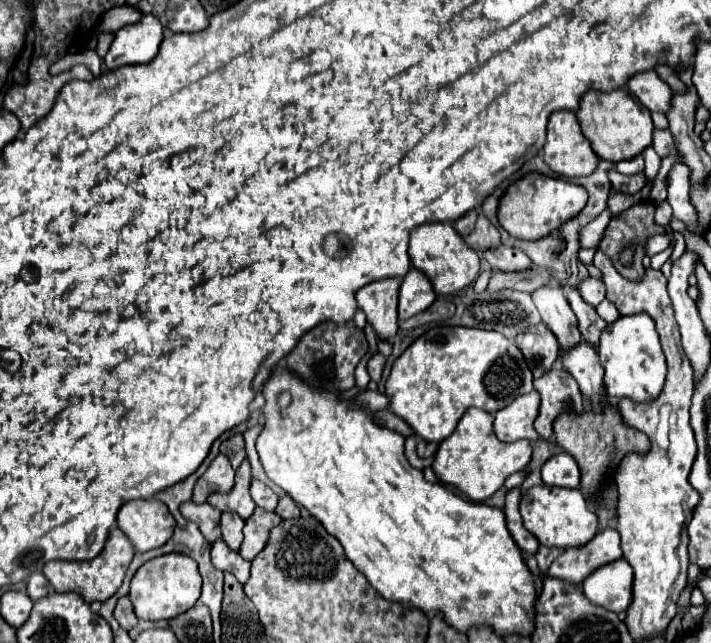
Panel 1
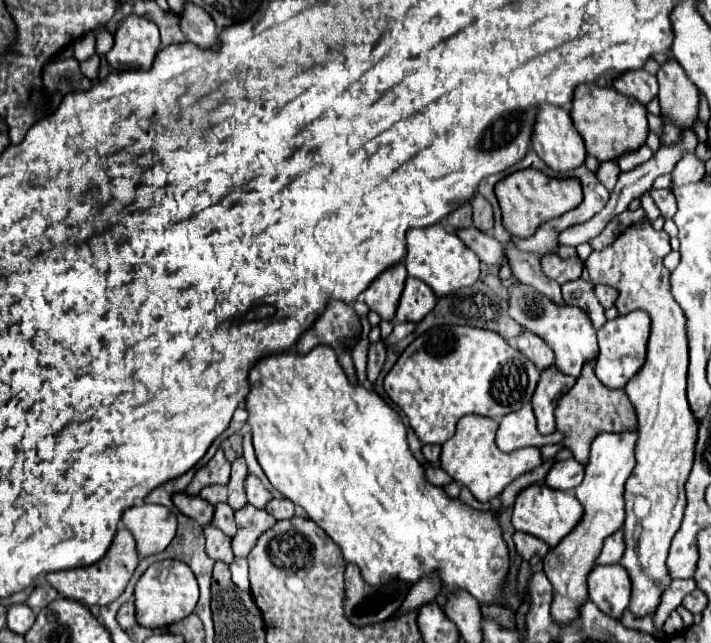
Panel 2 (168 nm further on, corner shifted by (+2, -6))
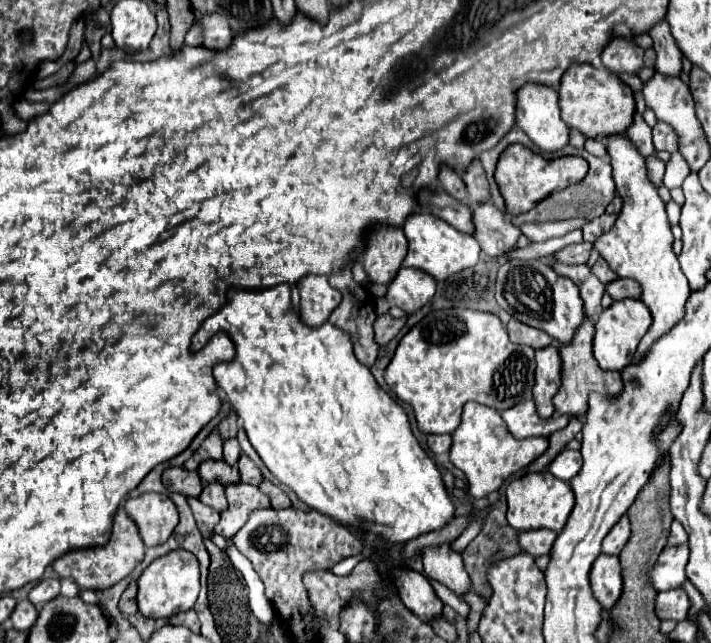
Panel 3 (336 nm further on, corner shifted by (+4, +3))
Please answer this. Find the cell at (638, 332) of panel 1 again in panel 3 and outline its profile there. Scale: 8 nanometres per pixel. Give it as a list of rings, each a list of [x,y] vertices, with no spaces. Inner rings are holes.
[[[625,298],[605,308],[595,322],[595,338],[593,338],[593,354],[599,366],[617,372],[627,368],[633,362],[633,354],[639,346],[639,340],[645,336],[649,326],[651,326],[651,312],[641,300]]]

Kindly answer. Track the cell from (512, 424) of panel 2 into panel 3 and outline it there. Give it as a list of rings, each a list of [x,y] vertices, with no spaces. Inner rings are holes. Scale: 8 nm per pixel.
[[[523,400],[521,404],[515,404],[513,408],[507,408],[501,412],[501,418],[505,420],[509,432],[513,438],[531,438],[531,436],[549,436],[569,424],[567,416],[551,416],[551,418],[539,418],[533,400]]]

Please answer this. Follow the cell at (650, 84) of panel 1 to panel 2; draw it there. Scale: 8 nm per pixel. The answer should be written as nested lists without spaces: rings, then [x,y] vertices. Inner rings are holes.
[[[635,69],[631,73],[623,73],[613,81],[613,87],[629,97],[635,97],[641,105],[647,105],[657,95],[657,79],[649,75],[645,69]]]

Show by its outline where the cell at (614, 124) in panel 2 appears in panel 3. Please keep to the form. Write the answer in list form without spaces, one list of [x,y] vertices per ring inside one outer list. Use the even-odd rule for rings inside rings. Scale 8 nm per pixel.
[[[575,64],[565,72],[559,88],[559,106],[563,122],[591,140],[625,134],[637,112],[633,90],[617,76],[609,76],[605,68],[595,68],[591,64]]]

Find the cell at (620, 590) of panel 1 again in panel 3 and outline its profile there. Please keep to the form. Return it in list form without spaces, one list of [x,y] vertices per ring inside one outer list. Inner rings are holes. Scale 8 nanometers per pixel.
[[[599,554],[599,558],[593,562],[591,568],[591,588],[595,598],[605,610],[611,610],[623,592],[623,578],[621,578],[621,566],[617,556]]]

